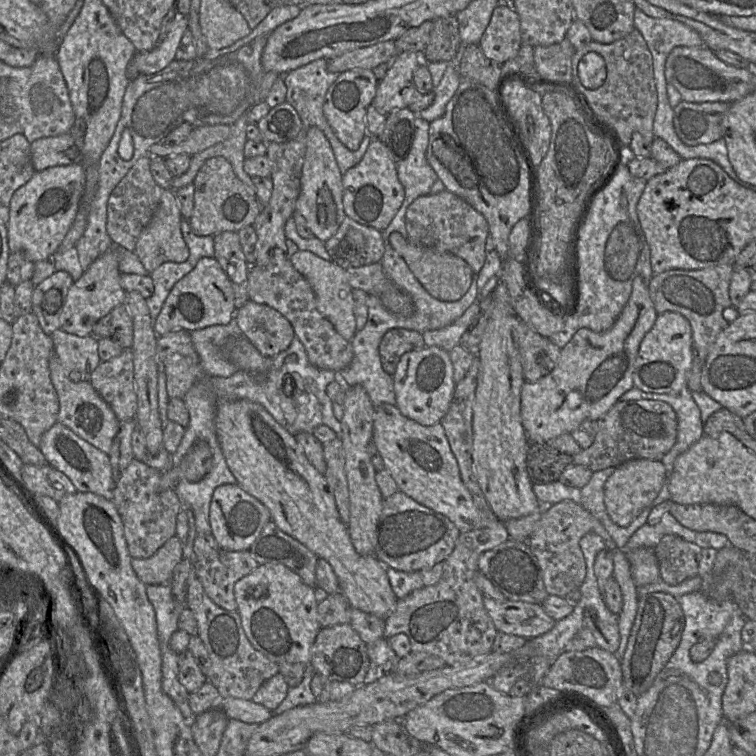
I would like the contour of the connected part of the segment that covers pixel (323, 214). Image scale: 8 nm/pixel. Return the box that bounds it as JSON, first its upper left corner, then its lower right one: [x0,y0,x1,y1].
[296,127,346,242]

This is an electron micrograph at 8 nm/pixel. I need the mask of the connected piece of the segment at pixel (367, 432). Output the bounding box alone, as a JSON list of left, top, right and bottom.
[340,385,384,556]

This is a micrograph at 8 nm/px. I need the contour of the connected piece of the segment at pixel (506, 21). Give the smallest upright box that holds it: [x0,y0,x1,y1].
[478,2,521,65]

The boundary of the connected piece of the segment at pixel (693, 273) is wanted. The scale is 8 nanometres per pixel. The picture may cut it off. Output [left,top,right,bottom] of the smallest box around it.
[648,265,734,391]

